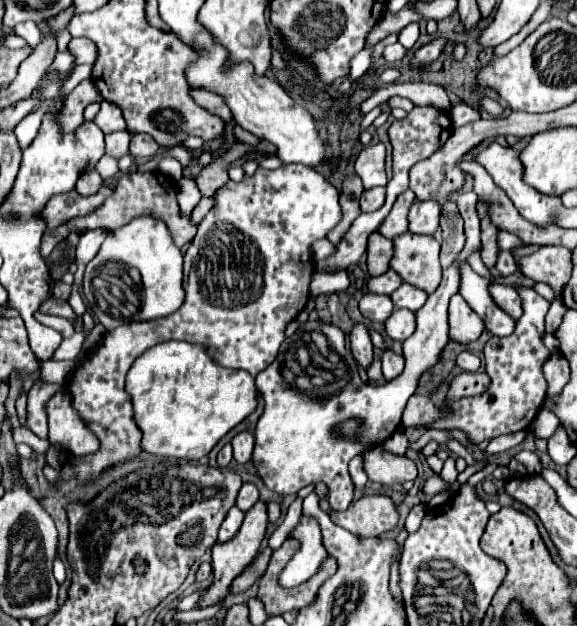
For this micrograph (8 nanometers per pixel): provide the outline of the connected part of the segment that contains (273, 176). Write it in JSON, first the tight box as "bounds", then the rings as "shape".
{"bounds":[70,165,342,481],"shape":[[[282,165],[274,171],[258,167],[254,175],[244,175],[238,183],[230,179],[212,199],[214,207],[200,221],[198,233],[184,255],[184,305],[168,317],[126,323],[108,331],[98,351],[94,351],[94,355],[72,375],[70,393],[74,407],[102,445],[96,455],[70,457],[74,461],[74,471],[82,481],[96,479],[108,465],[122,463],[140,453],[140,431],[132,419],[132,405],[124,391],[124,381],[134,359],[146,349],[170,339],[202,345],[214,363],[228,369],[244,369],[252,377],[276,359],[280,343],[286,337],[286,325],[298,317],[310,299],[310,281],[316,271],[310,251],[312,243],[324,239],[342,219],[338,189],[322,173],[304,165]]]}

